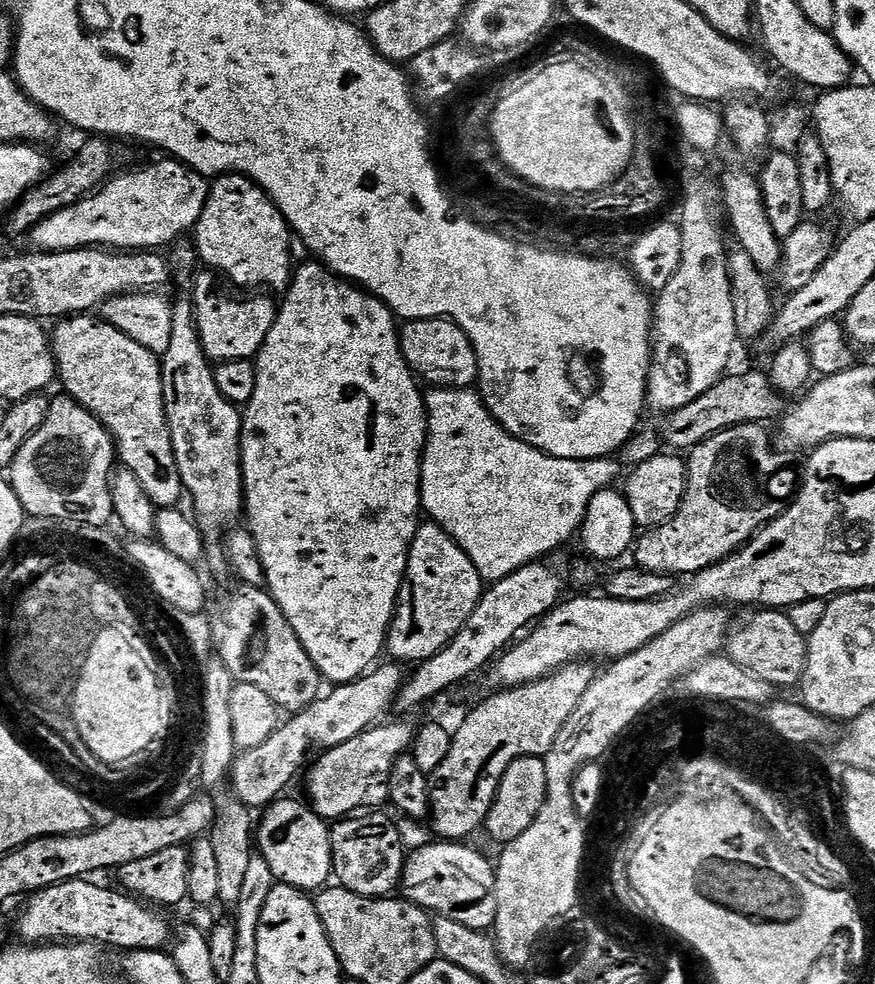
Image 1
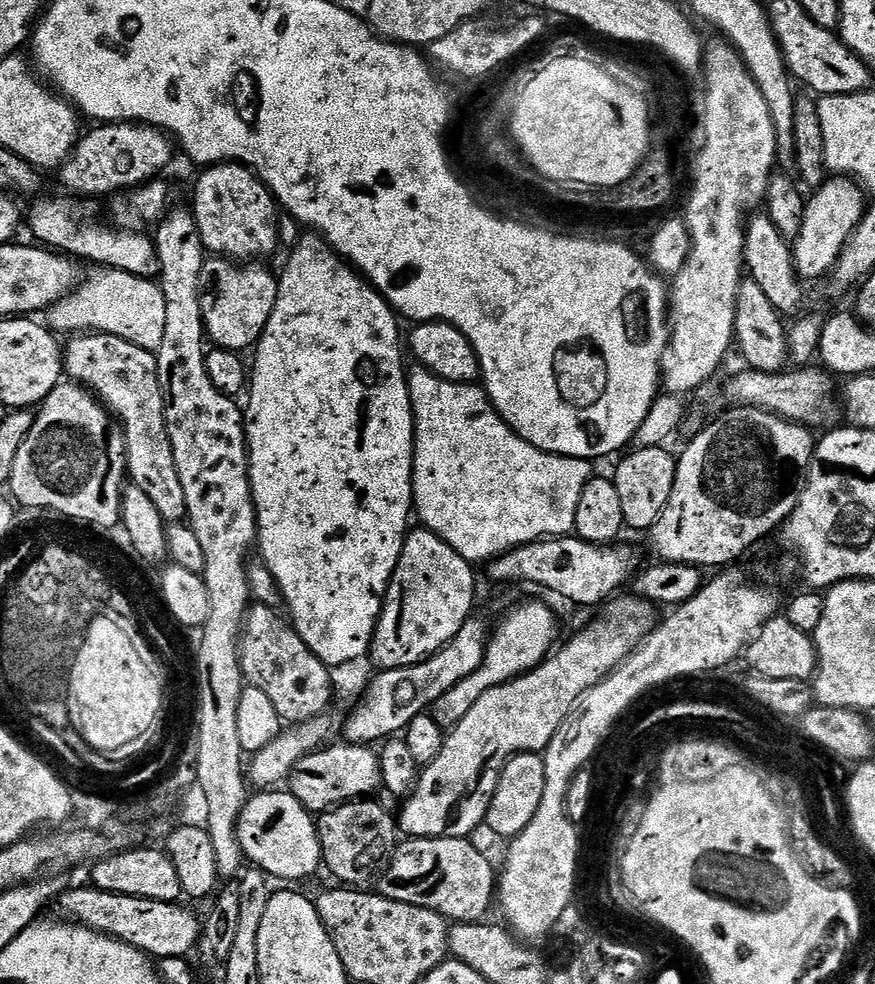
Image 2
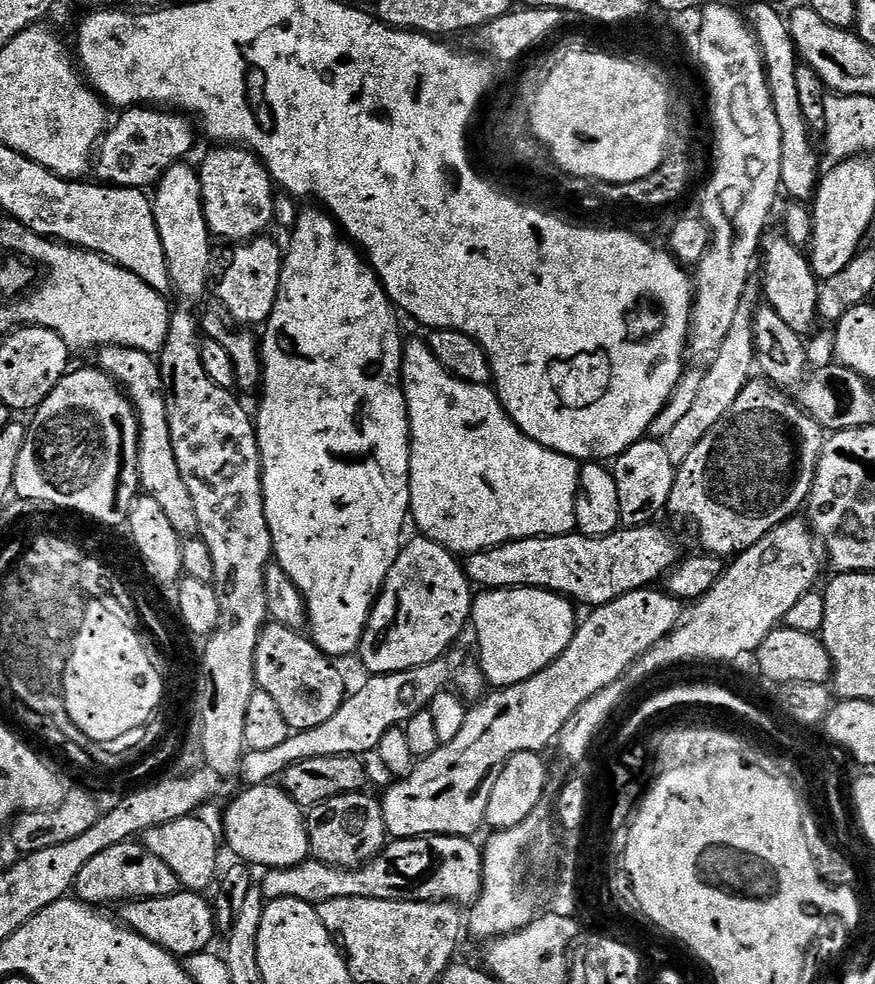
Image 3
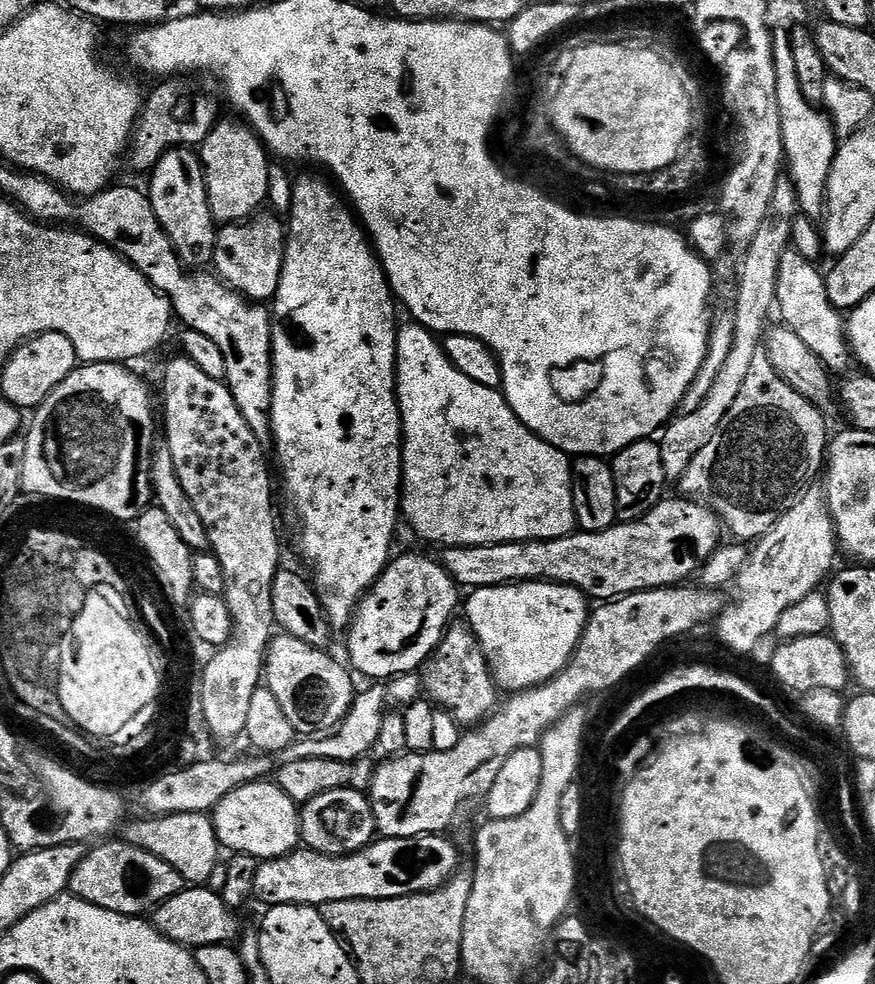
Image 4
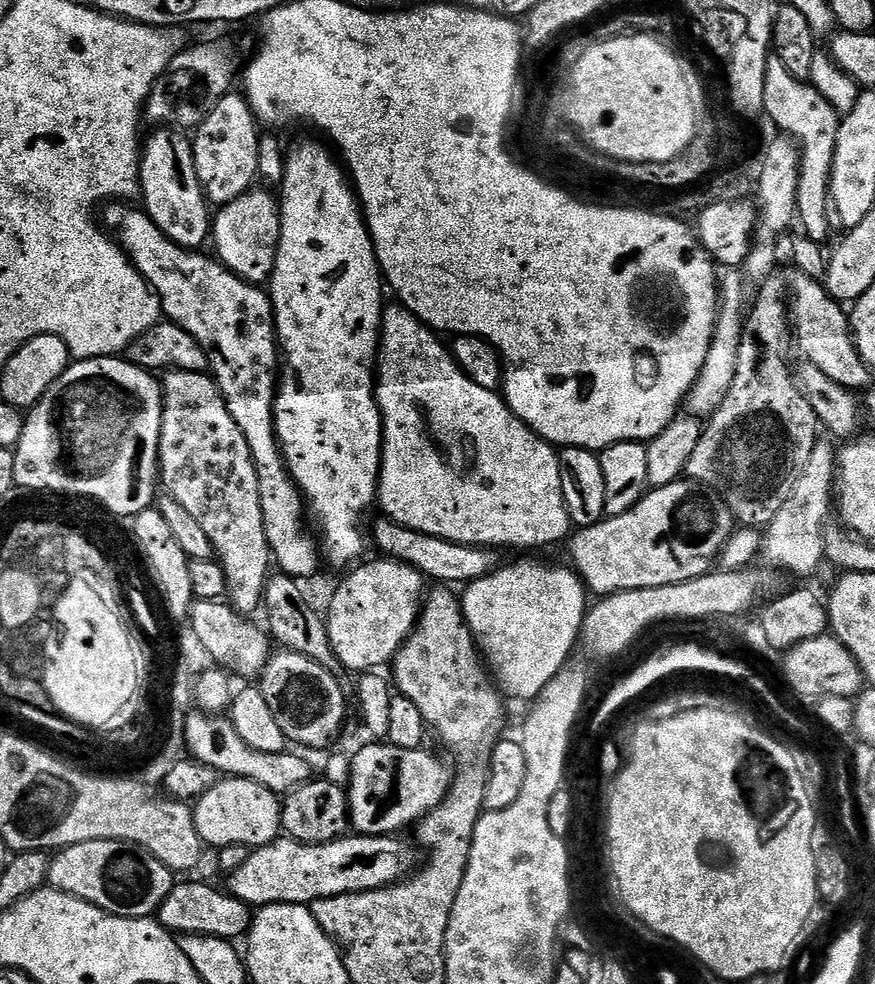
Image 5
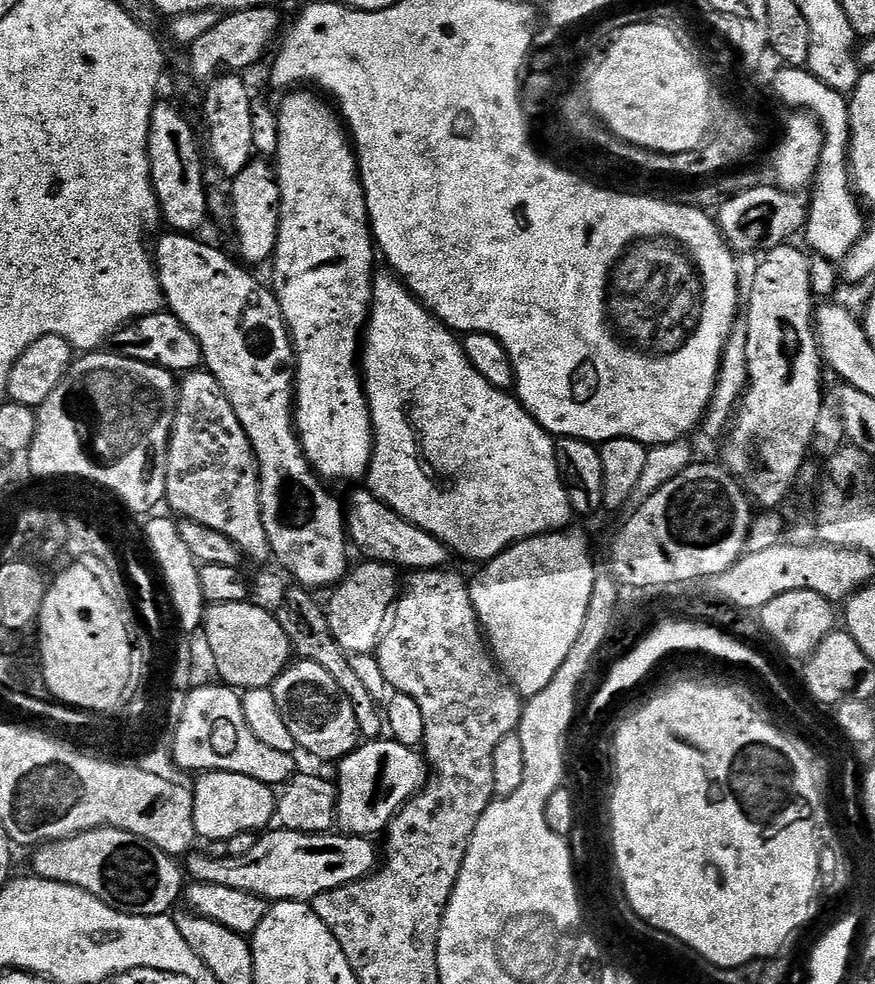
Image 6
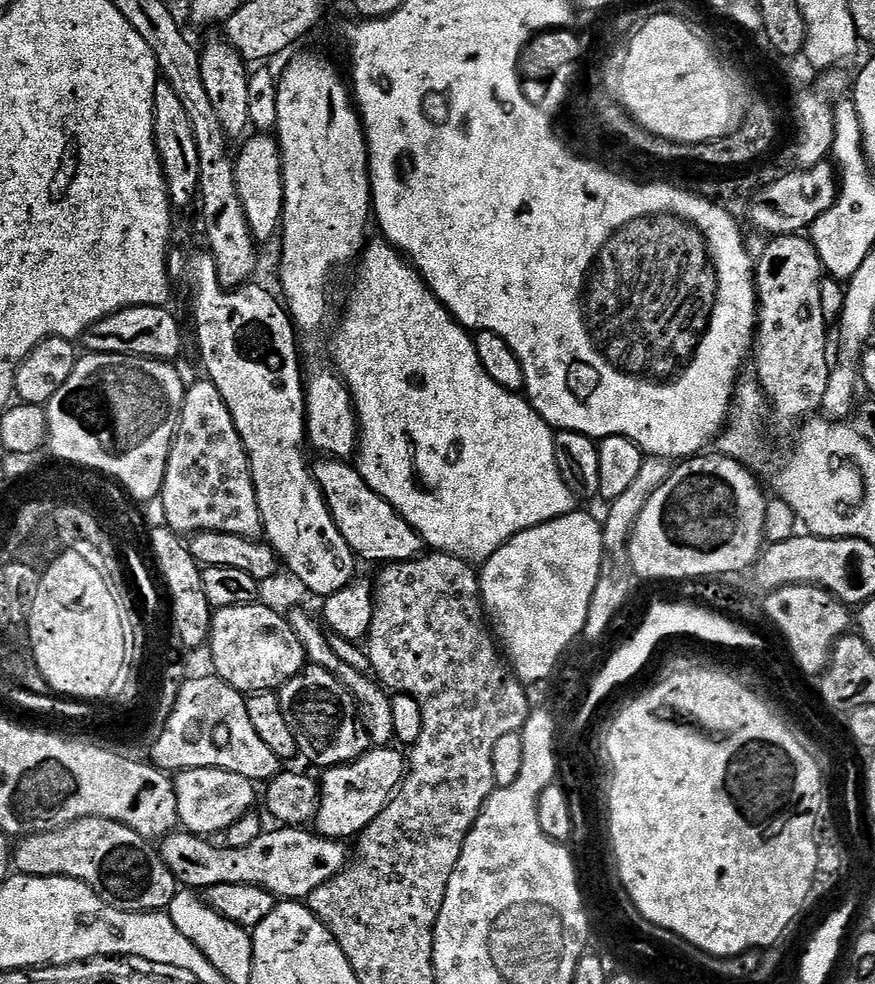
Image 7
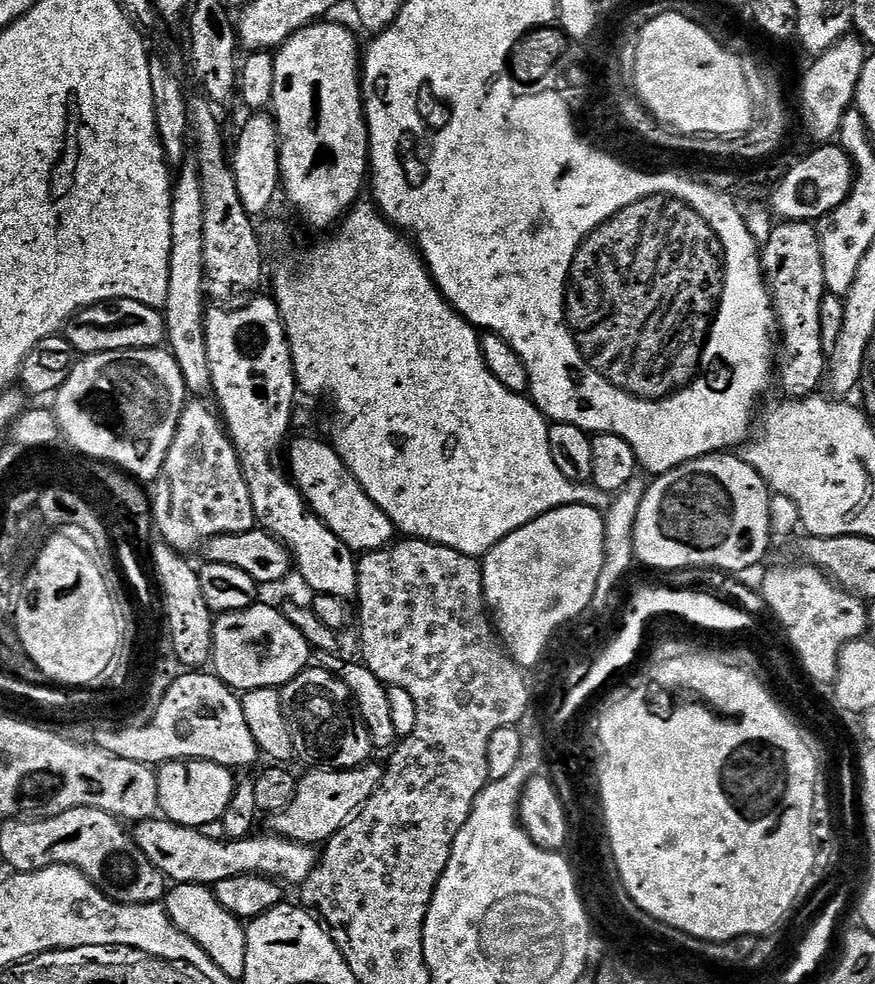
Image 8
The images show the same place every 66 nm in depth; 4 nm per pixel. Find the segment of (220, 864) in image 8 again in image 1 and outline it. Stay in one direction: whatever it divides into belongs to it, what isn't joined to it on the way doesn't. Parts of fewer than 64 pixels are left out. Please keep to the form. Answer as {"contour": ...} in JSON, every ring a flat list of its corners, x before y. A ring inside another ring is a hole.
{"contour":[[438,840,409,853,404,861,401,889,408,903,416,904,429,913,442,916,448,921,458,922,459,925,476,932,486,932,493,929,496,918,496,910,493,907,495,867,478,851,468,846,470,845,459,841]]}

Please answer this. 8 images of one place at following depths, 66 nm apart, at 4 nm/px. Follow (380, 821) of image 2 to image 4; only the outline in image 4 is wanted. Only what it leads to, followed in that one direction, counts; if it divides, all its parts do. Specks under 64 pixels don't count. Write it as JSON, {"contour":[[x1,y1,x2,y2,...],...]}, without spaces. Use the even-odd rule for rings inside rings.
{"contour":[[353,786,326,790,299,805,300,839,303,847,318,854,342,856,362,850,377,835,376,819,367,795]]}

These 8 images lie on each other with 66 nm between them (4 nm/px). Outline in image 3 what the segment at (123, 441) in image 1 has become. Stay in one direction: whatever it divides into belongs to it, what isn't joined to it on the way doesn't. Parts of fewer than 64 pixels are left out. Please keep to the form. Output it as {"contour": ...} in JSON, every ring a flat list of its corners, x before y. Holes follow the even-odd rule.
{"contour":[[101,348,98,356,100,371,108,373,120,385,131,402,132,409,136,411,136,421,140,423,138,470,143,495,162,506,162,514,170,518,170,526,178,530,180,537,195,537,198,525,194,498,190,498,190,490,186,490,186,482,182,482,182,474,178,474,178,458,174,458,174,442,170,438,168,421,168,400,164,397,159,363,149,353,133,348]]}

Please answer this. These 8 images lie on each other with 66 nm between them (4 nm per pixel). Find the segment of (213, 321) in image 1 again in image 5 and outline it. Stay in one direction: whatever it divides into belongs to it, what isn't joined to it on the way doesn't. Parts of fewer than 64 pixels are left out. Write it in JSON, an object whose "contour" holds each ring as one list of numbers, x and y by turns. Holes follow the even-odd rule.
{"contour":[[253,186,240,197,234,198,228,204,215,213,210,224,210,240,216,243,215,255,220,263,225,264,229,270,243,280,249,280,254,285,260,286,271,281,272,271,276,266,276,255,278,254,278,242,280,241,280,202,275,195,272,196,267,187]]}

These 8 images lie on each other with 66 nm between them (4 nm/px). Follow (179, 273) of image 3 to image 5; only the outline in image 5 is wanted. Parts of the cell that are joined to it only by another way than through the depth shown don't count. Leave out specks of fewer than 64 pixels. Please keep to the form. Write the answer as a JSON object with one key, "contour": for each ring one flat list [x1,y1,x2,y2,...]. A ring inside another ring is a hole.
{"contour":[[175,126,159,127,152,137,147,137,140,162,140,185,143,207,149,218,168,237,183,248,203,249,210,236,210,201,200,184,195,166,193,141,187,131]]}

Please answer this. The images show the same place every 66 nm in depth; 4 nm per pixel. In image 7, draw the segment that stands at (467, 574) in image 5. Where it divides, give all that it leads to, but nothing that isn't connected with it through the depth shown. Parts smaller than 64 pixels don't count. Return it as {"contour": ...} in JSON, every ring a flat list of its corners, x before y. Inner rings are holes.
{"contour":[[324,458,321,464,314,468,318,486,324,492,324,501,328,503,330,514,352,553,361,561,369,560,375,566,397,564,414,560,425,555,426,545,415,530,366,482,351,463,340,458]]}

